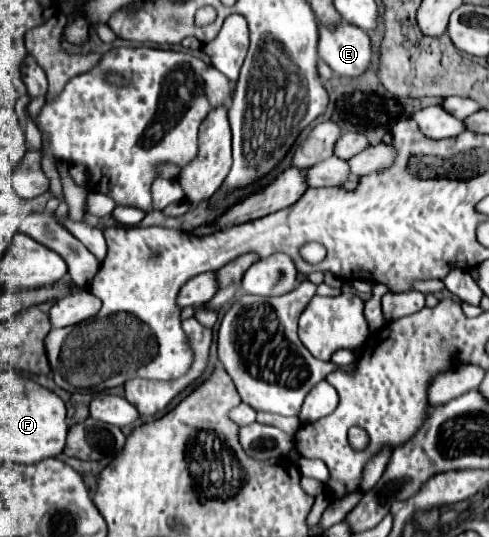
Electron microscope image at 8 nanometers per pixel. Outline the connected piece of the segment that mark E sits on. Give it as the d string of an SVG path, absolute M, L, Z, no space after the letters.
M339 21L339 27L319 27L319 57L343 77L361 75L371 61L371 43L363 29Z

